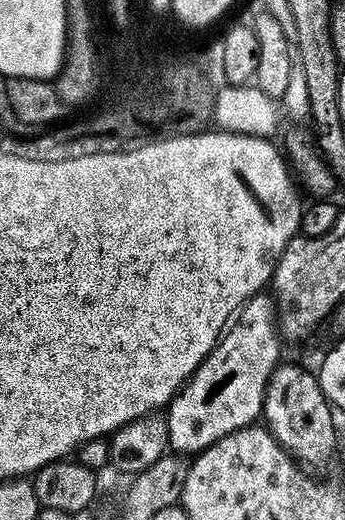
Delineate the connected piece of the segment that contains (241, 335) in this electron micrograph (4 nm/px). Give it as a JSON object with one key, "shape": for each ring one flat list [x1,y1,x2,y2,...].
{"shape":[[267,294,254,296,239,309,230,321,229,327,216,342,214,350,203,359,201,366,197,366,197,370,167,405,165,415,169,426,169,448,172,453,198,454,213,446,213,442,242,428,252,427,262,417,266,386,281,360,279,340,281,341,281,333,277,327,274,299]]}

